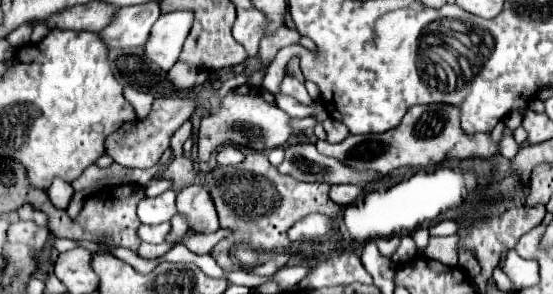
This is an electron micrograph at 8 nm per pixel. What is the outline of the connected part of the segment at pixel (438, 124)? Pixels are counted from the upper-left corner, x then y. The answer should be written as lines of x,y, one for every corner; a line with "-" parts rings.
432,104
432,106
414,106
408,110
408,114
404,116
404,120
400,122
400,126
382,132
382,134
366,134
366,136
348,136
346,140
338,142
338,144
330,144
326,140
318,140
316,142
318,150
326,156
334,156
338,160
342,160
344,164
364,170
364,168
372,168
378,170
382,174
388,174
394,168
400,168
404,164
438,164
444,158
452,156
456,160
464,160
464,158
490,158
500,154
502,158
510,160
516,156
518,152
518,144
514,142
514,138
508,134
500,140
500,146
496,146
490,140
490,134
474,134
468,136
460,130
460,114
456,106
448,106
448,104

